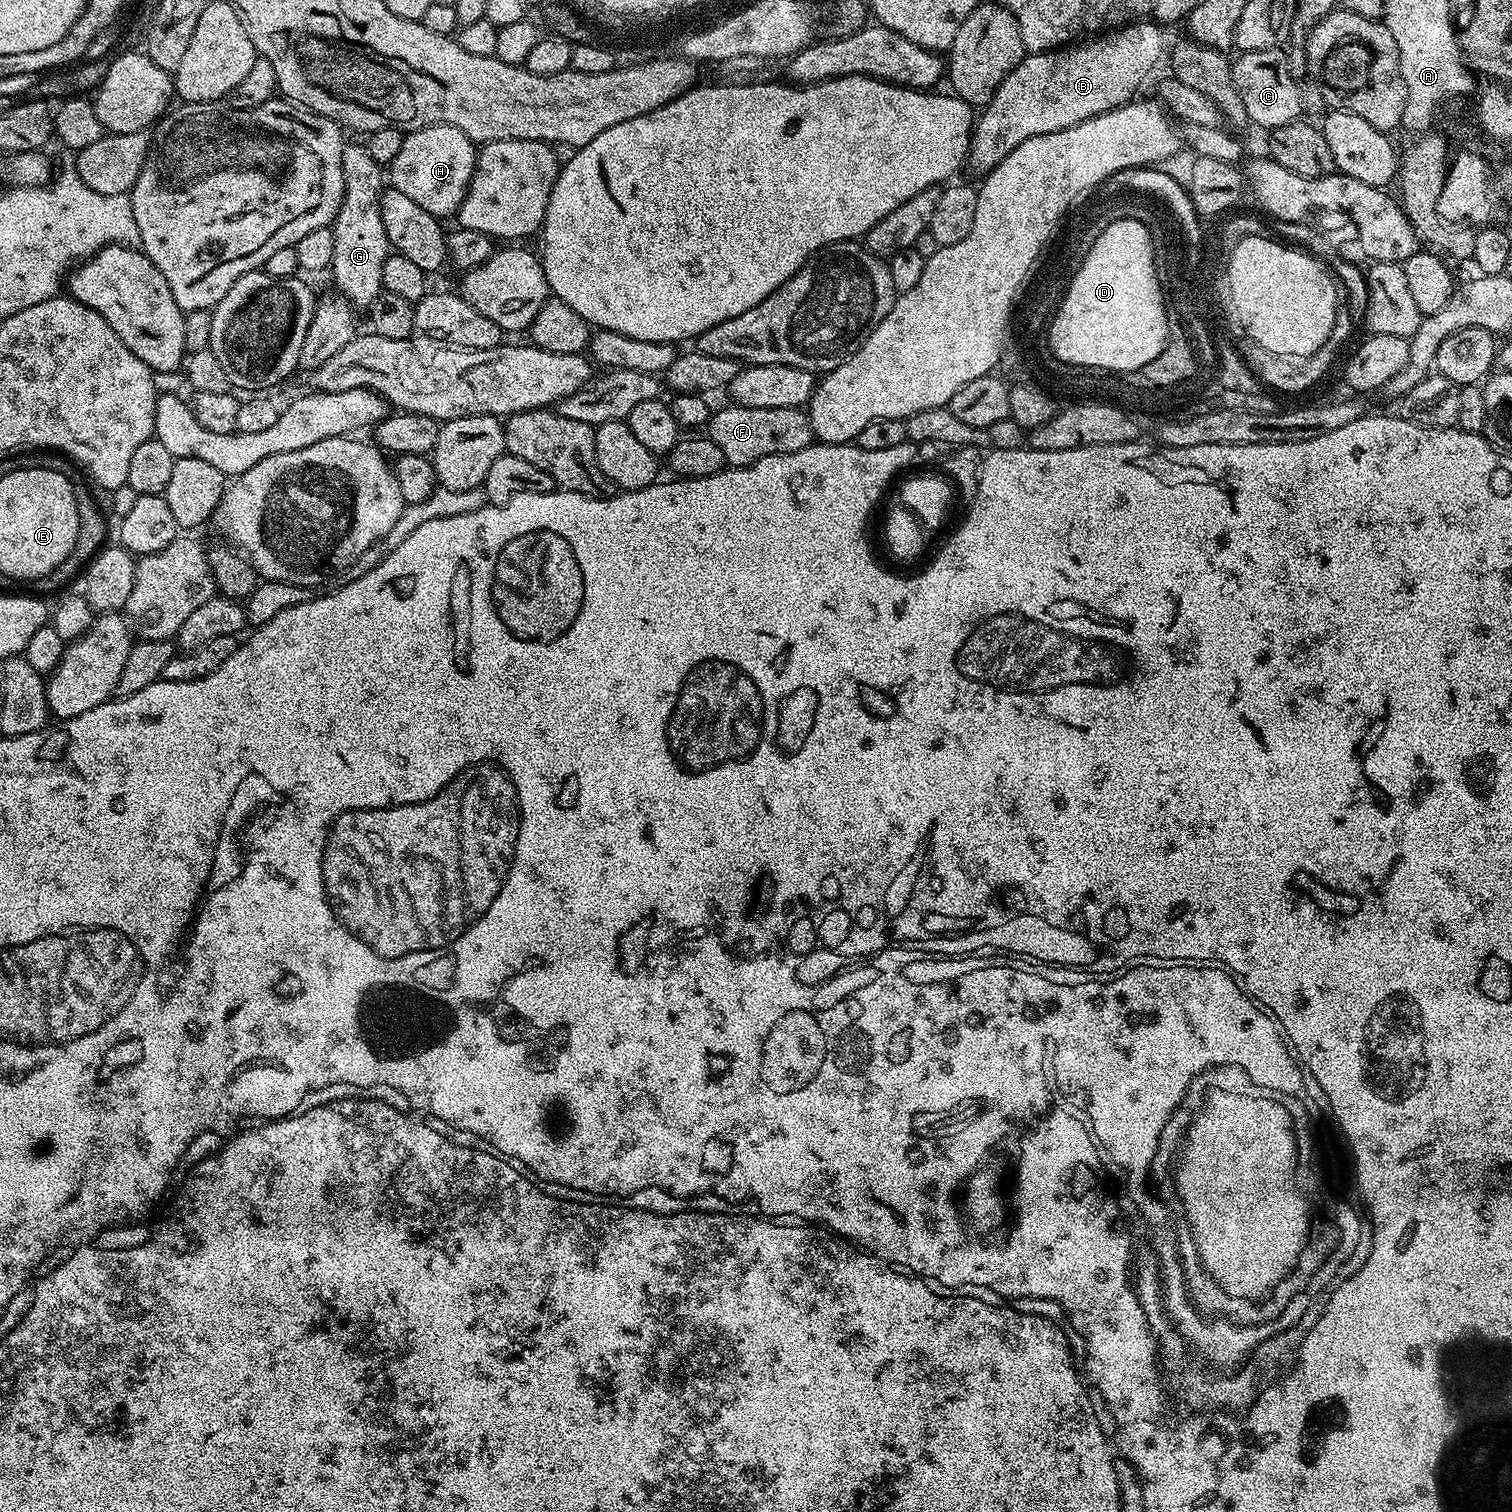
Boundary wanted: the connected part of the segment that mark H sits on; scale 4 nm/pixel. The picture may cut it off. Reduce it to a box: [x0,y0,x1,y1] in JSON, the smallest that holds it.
[390,124,477,218]

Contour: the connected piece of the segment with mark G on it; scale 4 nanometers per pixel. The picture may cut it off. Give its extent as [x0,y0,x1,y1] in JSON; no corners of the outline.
[330,143,390,310]

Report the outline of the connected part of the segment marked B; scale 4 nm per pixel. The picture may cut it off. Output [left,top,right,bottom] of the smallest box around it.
[966,21,1166,174]

